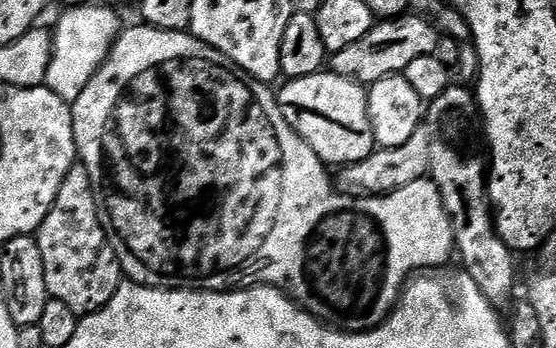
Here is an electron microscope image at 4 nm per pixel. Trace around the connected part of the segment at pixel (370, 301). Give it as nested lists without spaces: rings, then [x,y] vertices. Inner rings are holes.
[[[125,26],[121,30],[116,44],[112,46],[112,51],[98,73],[94,73],[90,85],[86,85],[78,101],[71,104],[79,162],[90,173],[102,229],[118,257],[121,272],[131,282],[142,283],[146,287],[187,291],[239,291],[257,285],[276,287],[297,307],[309,311],[329,327],[341,331],[372,331],[395,311],[413,274],[412,270],[420,273],[432,269],[428,267],[440,267],[448,258],[453,258],[452,222],[442,205],[442,193],[438,193],[438,185],[434,185],[431,178],[410,181],[410,185],[391,191],[389,195],[345,193],[334,182],[333,176],[331,179],[324,172],[324,160],[318,157],[318,153],[314,153],[314,149],[310,149],[308,142],[290,126],[286,117],[282,117],[277,92],[269,84],[247,75],[237,63],[188,31],[163,31],[157,27],[139,26]],[[163,155],[168,159],[162,160],[160,167],[157,167],[156,159]],[[240,219],[256,219],[256,232],[249,239],[235,239],[232,236]]]

